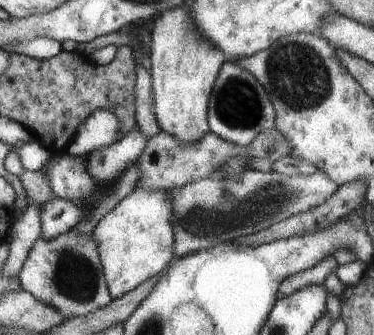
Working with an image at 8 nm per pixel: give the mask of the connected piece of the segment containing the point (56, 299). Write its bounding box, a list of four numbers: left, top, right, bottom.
[19,230,113,319]

